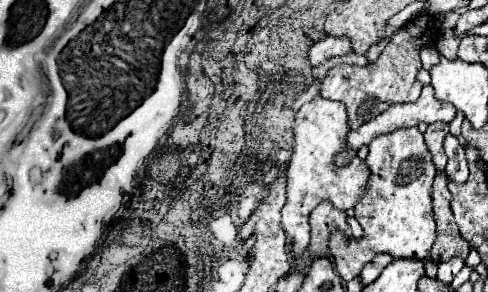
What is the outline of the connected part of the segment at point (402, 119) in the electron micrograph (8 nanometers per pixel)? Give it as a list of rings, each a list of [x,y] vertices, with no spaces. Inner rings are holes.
[[[424,85],[424,91],[420,95],[418,101],[414,103],[404,103],[404,105],[392,105],[388,107],[384,113],[380,113],[376,119],[364,123],[362,127],[358,127],[356,131],[352,131],[352,135],[348,135],[348,145],[350,145],[350,151],[344,153],[344,155],[338,155],[336,157],[336,163],[344,165],[348,159],[352,159],[354,151],[360,149],[362,145],[370,145],[372,139],[384,135],[384,133],[390,133],[390,131],[396,131],[396,129],[402,129],[402,127],[412,127],[412,125],[418,125],[418,123],[436,123],[436,121],[444,121],[444,123],[450,123],[456,115],[456,107],[452,107],[452,103],[446,103],[446,101],[438,101],[436,95],[434,95],[434,87],[432,85]]]

